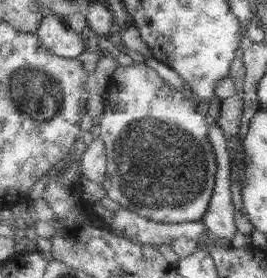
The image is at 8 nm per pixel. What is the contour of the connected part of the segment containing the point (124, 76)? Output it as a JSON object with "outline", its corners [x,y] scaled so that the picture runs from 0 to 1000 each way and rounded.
{"outline":[[[543,223],[494,227],[483,237],[449,234],[427,263],[408,320],[390,335],[386,403],[378,406],[375,482],[367,486],[397,522],[404,565],[404,619],[382,669],[401,687],[404,709],[446,730],[453,745],[517,766],[528,781],[622,806],[667,806],[685,799],[760,795],[783,745],[783,723],[798,709],[798,680],[809,669],[809,622],[816,619],[816,579],[809,550],[798,550],[798,518],[787,504],[783,435],[753,406],[734,399],[738,371],[704,327],[670,331],[640,324],[625,291],[596,277],[581,248],[566,248]]]}

